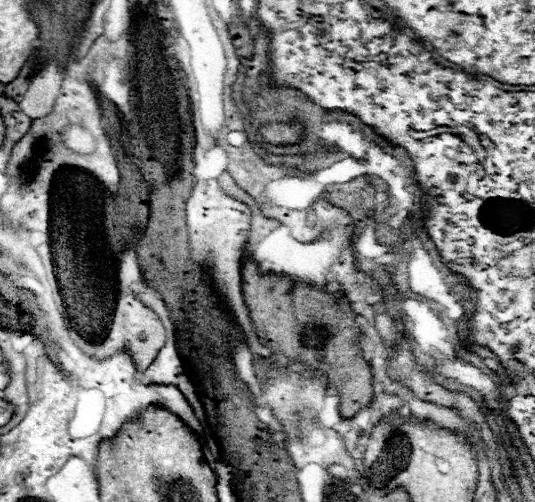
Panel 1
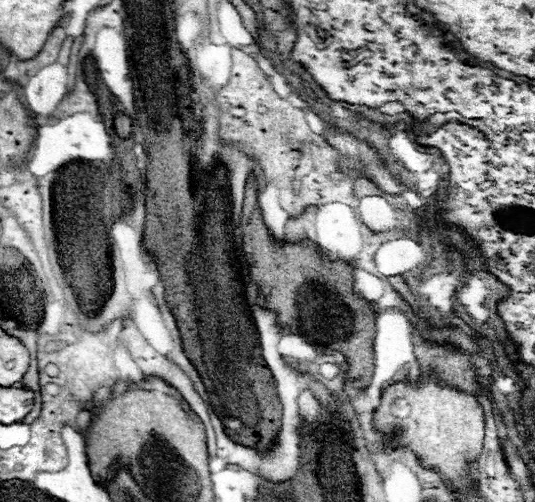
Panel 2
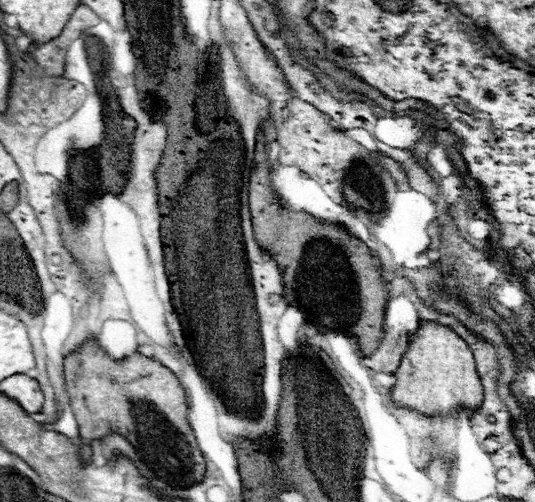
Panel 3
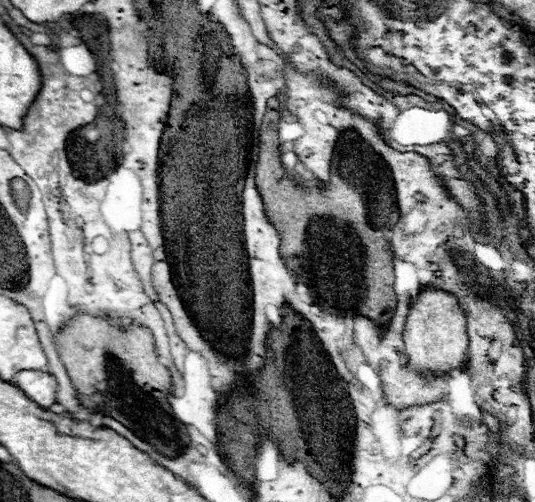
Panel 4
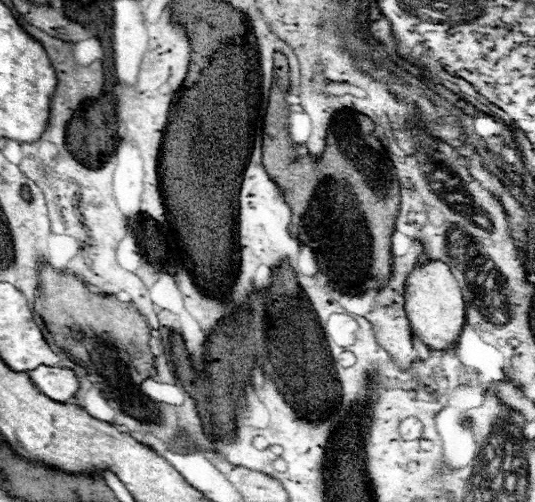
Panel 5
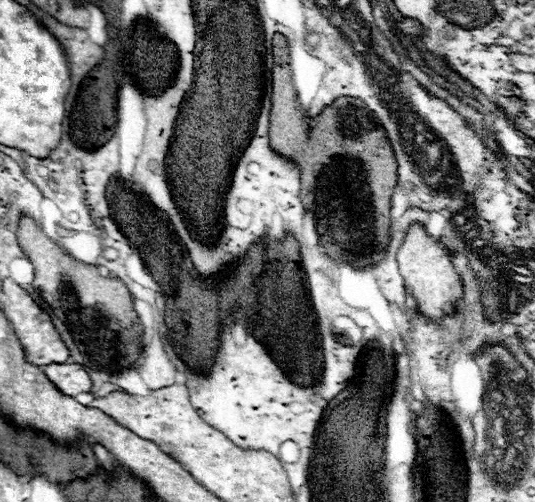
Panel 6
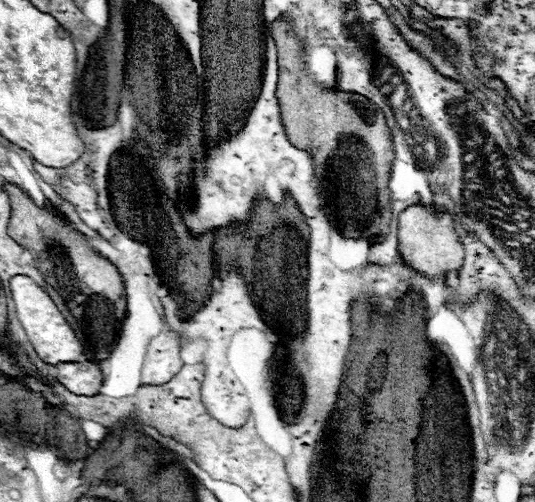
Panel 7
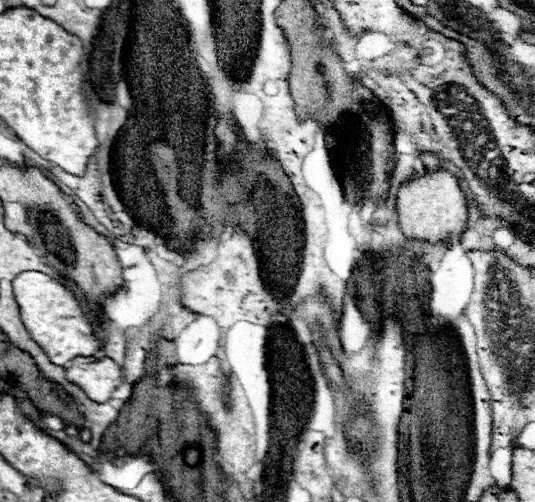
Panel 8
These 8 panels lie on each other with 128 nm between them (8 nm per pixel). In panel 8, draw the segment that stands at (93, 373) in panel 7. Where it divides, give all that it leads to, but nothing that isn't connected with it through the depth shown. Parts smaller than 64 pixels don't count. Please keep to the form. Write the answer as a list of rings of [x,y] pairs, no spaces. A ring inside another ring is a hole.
[[[94,356],[88,358],[74,358],[66,366],[66,378],[80,386],[86,396],[94,402],[106,402],[112,398],[112,390],[120,382],[120,368],[110,358],[96,360]]]

